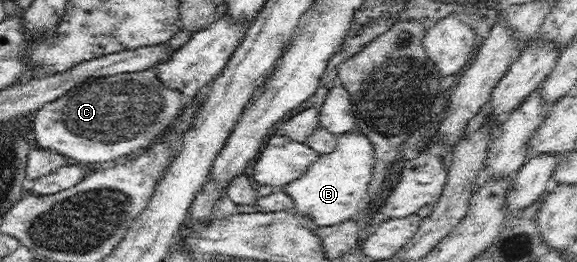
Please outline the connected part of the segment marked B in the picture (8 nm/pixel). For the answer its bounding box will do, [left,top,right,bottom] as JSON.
[282,131,375,227]

